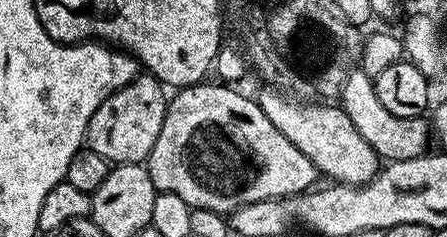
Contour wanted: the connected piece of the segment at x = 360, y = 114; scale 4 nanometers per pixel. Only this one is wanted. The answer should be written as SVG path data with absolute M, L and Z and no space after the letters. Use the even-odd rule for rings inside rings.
M355 70L344 77L341 88L340 107L355 122L355 130L367 138L367 142L377 151L378 157L382 161L392 162L394 160L406 160L416 156L426 155L425 148L431 142L431 124L428 119L416 116L415 118L399 118L379 102L379 94L375 94L373 78L362 72ZM345 84L345 85L344 85Z

